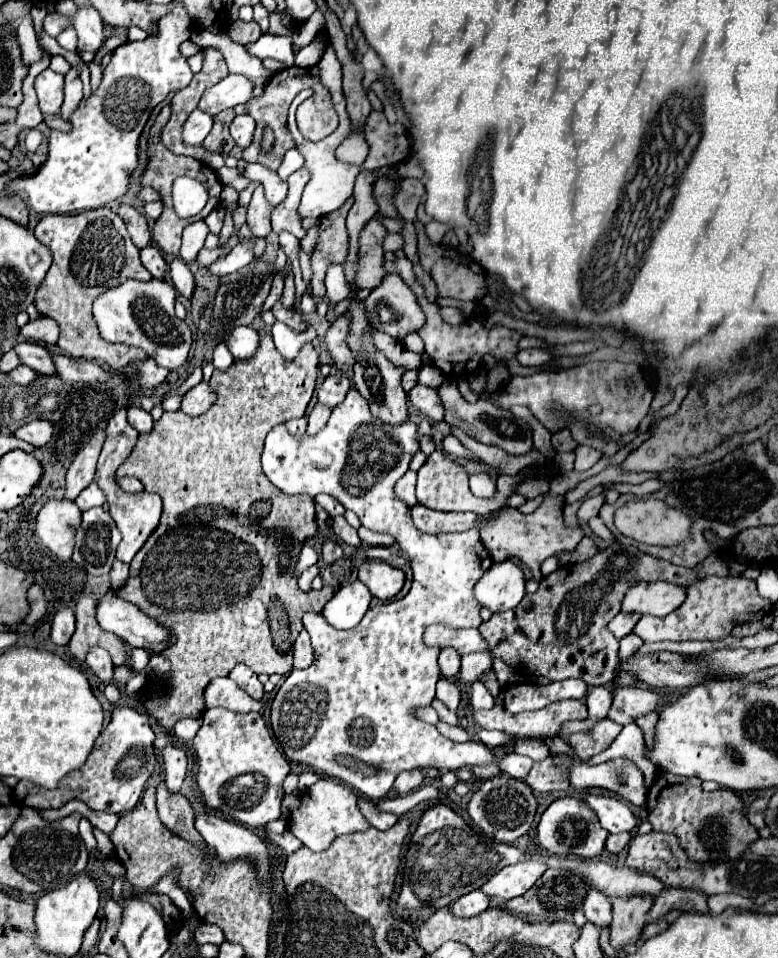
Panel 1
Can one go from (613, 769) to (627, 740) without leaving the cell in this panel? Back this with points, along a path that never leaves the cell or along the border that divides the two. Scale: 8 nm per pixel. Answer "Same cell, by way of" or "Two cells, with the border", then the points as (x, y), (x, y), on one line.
Two cells, with the border (587, 762), (589, 765), (596, 765), (619, 757), (631, 760), (635, 767), (640, 768), (644, 773), (645, 785), (648, 790)

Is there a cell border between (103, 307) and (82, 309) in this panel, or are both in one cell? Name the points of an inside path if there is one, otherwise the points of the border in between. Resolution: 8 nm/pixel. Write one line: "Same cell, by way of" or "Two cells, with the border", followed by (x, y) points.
Two cells, with the border (121, 343), (108, 342), (102, 338), (93, 315), (93, 303), (98, 296), (101, 296), (109, 289), (124, 284), (126, 280), (132, 280)

